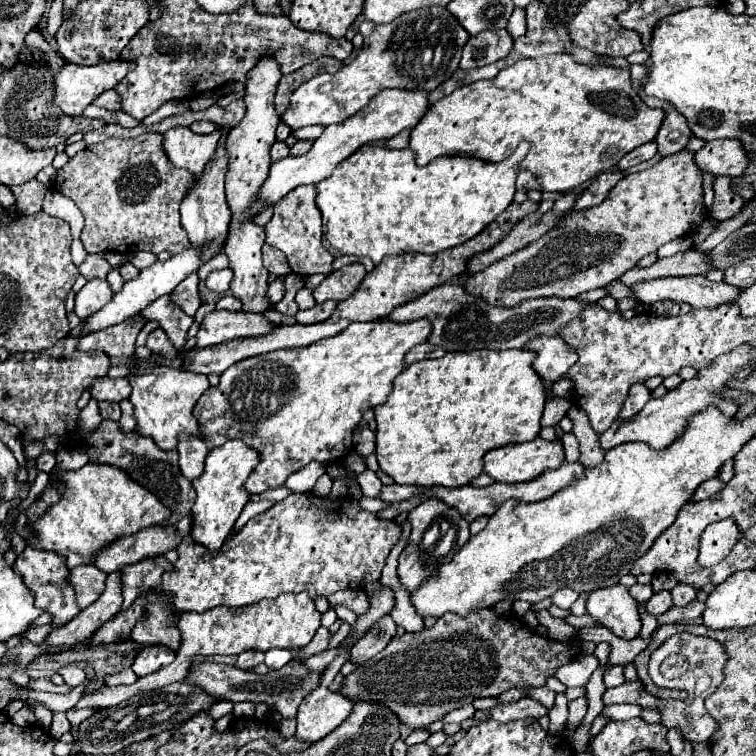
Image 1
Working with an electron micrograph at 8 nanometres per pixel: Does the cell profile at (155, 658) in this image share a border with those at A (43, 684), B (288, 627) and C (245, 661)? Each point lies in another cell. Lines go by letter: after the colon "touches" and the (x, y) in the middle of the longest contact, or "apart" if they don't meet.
A: apart
B: touches (160, 668)
C: apart

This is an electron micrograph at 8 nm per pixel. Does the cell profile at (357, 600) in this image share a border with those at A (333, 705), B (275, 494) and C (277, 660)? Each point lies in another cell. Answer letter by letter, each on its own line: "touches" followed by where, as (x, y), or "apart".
A: touches (347, 607)
B: apart
C: apart

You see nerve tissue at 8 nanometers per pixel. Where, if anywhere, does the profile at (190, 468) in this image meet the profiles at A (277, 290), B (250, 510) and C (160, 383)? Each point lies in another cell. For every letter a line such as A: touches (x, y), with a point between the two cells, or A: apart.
A: apart
B: apart
C: touches (185, 432)

